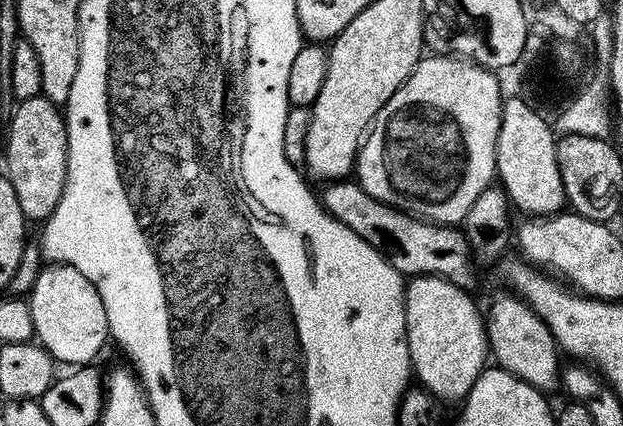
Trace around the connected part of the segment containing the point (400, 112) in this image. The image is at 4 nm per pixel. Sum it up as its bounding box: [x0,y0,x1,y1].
[355,55,503,226]

